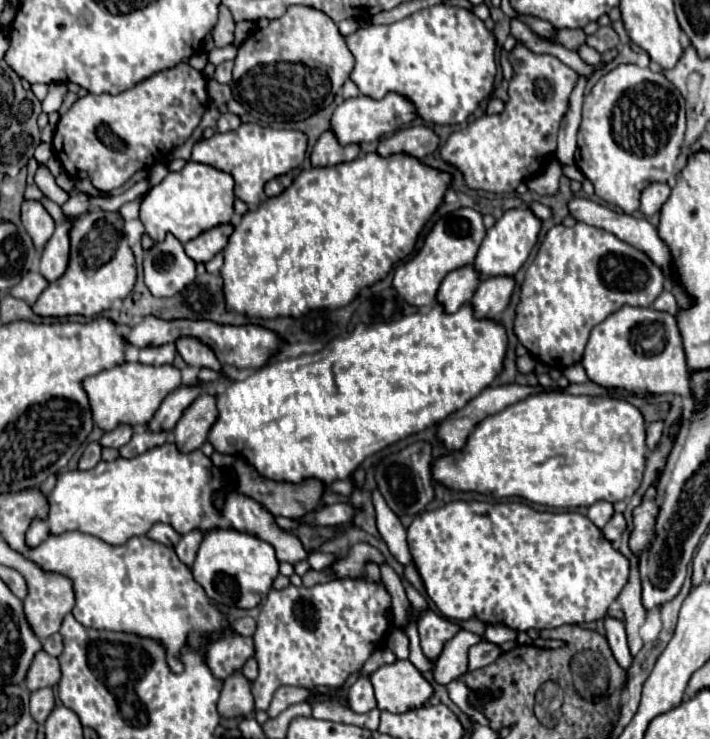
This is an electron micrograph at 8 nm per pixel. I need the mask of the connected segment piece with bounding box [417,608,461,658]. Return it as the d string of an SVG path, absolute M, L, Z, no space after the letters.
M425 608L419 614L417 624L421 636L421 650L427 658L431 658L431 654L441 654L443 646L461 630L457 622L435 614L431 608Z

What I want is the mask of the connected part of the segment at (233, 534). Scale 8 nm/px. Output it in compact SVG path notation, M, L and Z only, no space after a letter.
M211 530L203 536L191 572L213 604L229 610L249 610L267 598L273 588L273 580L279 574L279 560L275 556L275 548L253 534L237 530Z

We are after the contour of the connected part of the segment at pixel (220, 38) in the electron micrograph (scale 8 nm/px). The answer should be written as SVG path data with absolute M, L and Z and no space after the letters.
M219 6L219 20L213 28L213 40L215 40L215 46L217 48L223 48L223 46L229 46L233 42L233 30L235 30L235 22L233 22L233 16L229 12L227 6Z

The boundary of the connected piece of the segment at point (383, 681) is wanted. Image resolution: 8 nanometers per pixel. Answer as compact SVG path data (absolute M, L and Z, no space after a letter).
M397 660L377 668L369 676L379 710L407 712L421 708L433 694L431 684L409 660Z

